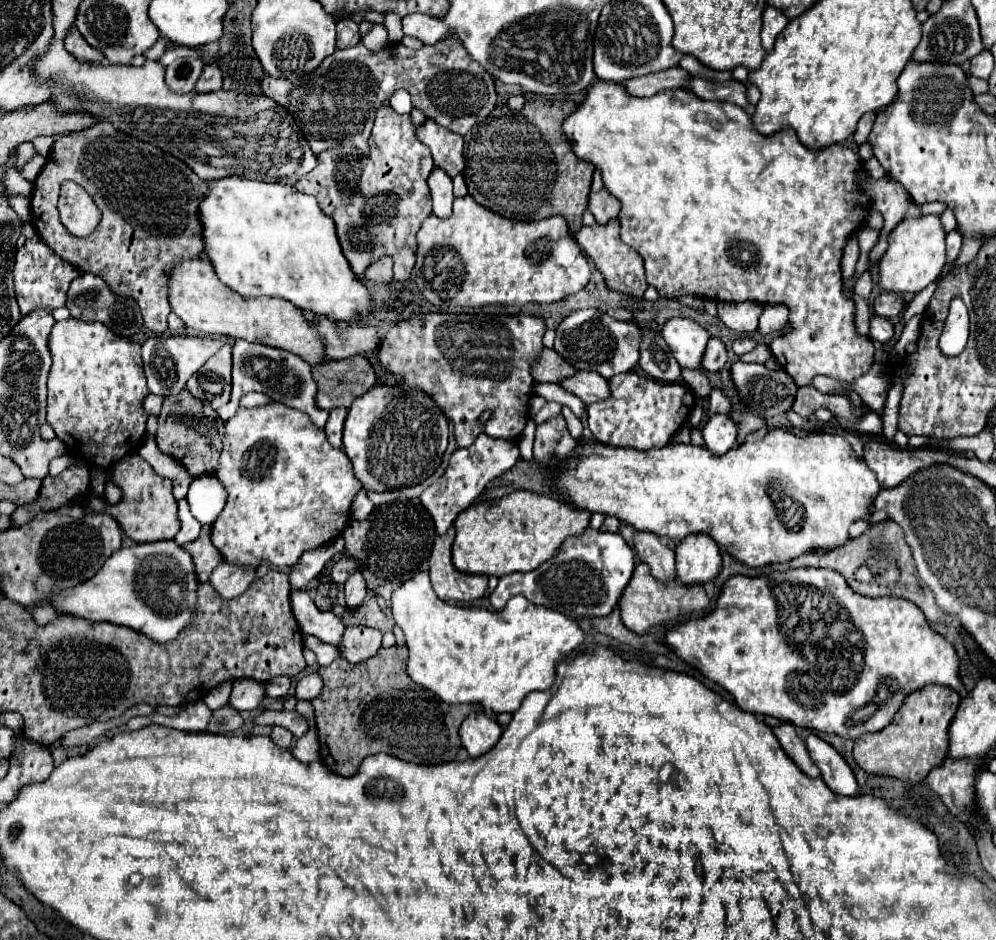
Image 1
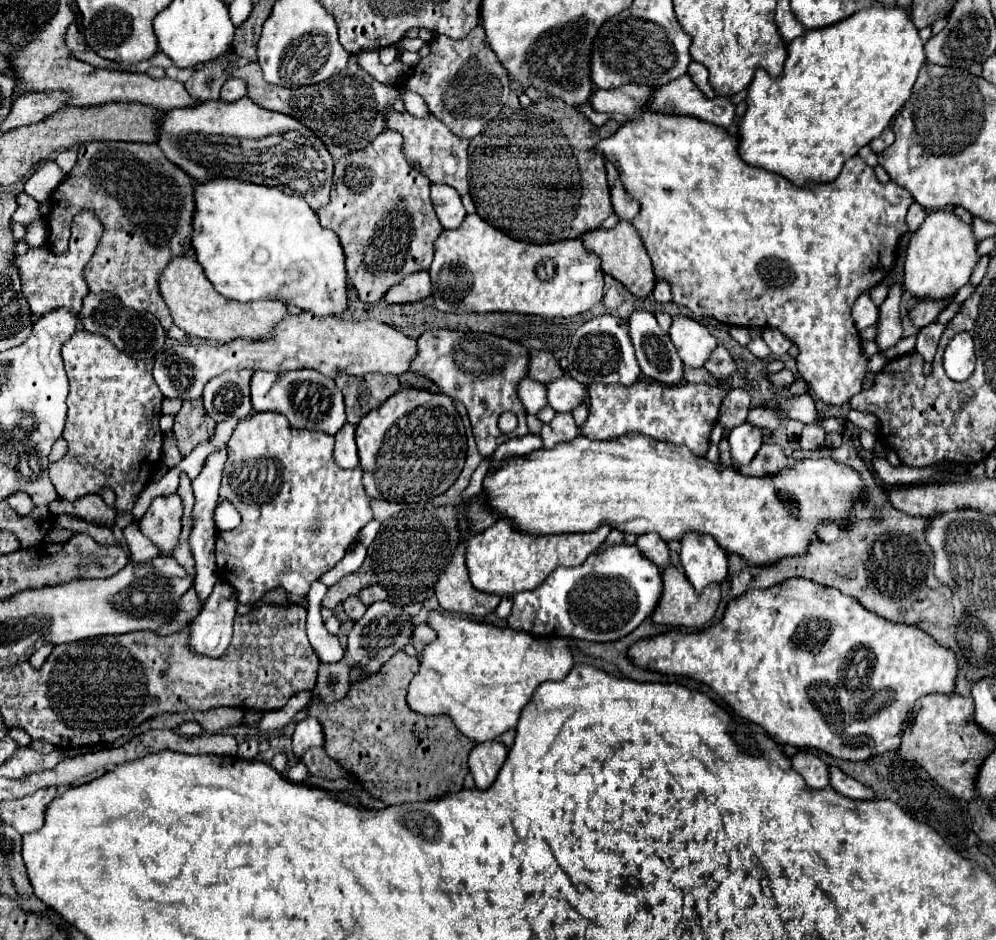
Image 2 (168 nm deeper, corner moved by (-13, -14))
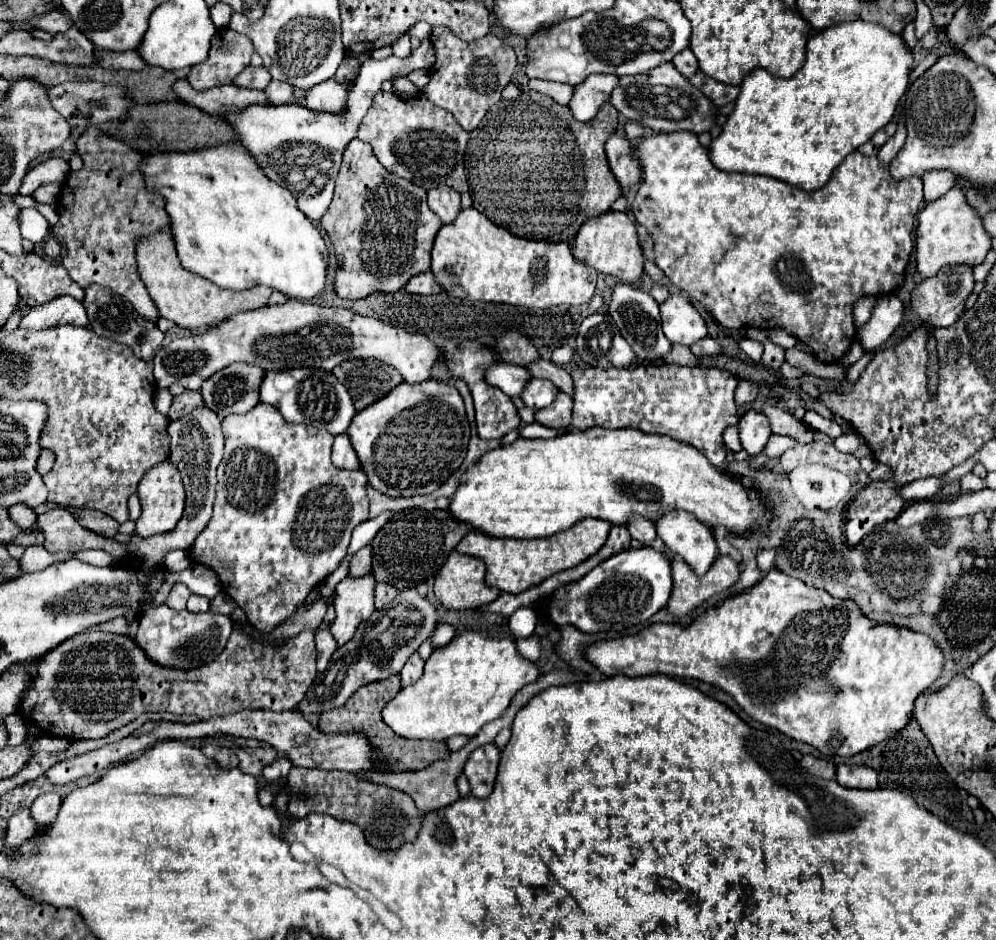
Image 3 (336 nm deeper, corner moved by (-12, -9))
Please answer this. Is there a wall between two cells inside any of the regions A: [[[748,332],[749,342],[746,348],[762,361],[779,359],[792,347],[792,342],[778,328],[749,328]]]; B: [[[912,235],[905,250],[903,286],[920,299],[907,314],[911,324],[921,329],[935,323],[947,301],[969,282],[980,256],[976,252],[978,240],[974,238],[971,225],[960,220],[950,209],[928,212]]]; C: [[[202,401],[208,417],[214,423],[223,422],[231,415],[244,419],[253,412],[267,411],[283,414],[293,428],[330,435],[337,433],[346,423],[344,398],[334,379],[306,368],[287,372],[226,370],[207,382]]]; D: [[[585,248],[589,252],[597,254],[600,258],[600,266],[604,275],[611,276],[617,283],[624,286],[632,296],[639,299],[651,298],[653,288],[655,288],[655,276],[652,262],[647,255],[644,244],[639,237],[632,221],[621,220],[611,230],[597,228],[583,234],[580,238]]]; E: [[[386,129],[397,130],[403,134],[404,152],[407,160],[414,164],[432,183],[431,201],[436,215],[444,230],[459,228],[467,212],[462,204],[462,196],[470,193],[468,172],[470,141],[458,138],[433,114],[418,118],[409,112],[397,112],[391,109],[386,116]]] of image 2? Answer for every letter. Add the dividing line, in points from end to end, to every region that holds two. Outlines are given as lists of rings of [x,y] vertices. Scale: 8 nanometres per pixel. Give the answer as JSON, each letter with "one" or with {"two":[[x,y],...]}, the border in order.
{"A":{"two":[[764,329],[762,340],[770,350],[771,357]]},"B":{"two":[[920,300],[923,298],[945,298],[947,300]]},"C":{"two":[[253,371],[249,380],[249,399],[253,411]]},"D":"one","E":{"two":[[432,184],[447,183],[461,196]]}}

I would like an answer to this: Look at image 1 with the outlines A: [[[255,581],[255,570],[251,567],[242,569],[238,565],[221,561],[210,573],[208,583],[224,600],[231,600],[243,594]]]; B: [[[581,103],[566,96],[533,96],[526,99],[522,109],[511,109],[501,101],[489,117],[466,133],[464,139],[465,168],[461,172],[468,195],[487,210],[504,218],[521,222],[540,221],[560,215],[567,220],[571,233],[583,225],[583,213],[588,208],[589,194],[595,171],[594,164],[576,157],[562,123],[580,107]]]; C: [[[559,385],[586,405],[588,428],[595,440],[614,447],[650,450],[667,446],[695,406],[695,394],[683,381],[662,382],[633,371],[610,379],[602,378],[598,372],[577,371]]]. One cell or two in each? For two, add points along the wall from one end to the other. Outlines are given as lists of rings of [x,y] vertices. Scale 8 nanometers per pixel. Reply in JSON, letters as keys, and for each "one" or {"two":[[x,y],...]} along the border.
{"A":"one","B":"one","C":{"two":[[607,379],[609,395],[604,400],[590,402],[586,405]]}}

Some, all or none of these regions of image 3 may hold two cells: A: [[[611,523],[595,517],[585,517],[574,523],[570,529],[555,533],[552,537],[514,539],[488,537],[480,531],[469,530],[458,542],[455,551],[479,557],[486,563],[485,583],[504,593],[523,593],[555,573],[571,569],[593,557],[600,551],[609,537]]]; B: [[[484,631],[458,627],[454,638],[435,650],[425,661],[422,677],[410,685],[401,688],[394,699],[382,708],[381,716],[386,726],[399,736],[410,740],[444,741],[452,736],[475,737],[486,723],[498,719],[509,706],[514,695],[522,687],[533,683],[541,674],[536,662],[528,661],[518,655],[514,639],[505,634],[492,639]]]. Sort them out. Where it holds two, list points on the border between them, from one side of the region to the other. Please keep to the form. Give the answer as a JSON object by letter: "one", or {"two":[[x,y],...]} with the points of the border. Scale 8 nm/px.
{"A":"one","B":"one"}

